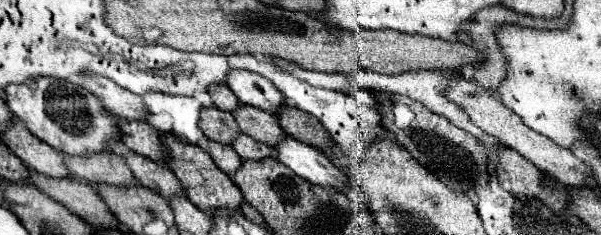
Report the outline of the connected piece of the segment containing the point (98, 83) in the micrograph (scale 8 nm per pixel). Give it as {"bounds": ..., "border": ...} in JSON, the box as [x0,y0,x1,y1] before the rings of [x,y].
{"bounds":[83,72,147,120],"border":[[[93,72],[83,74],[83,88],[87,88],[113,116],[117,118],[129,118],[129,120],[145,120],[147,108],[141,100],[141,96],[121,88],[113,80],[105,76],[97,76]]]}

